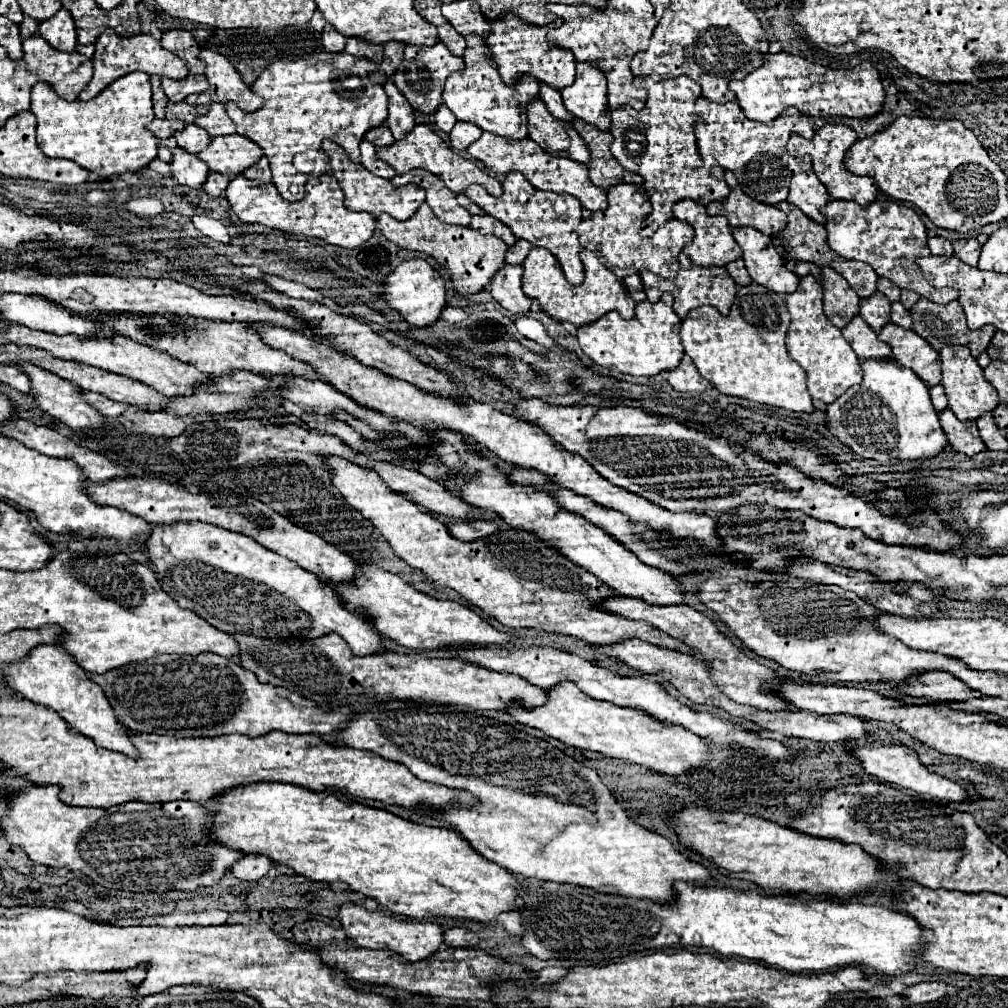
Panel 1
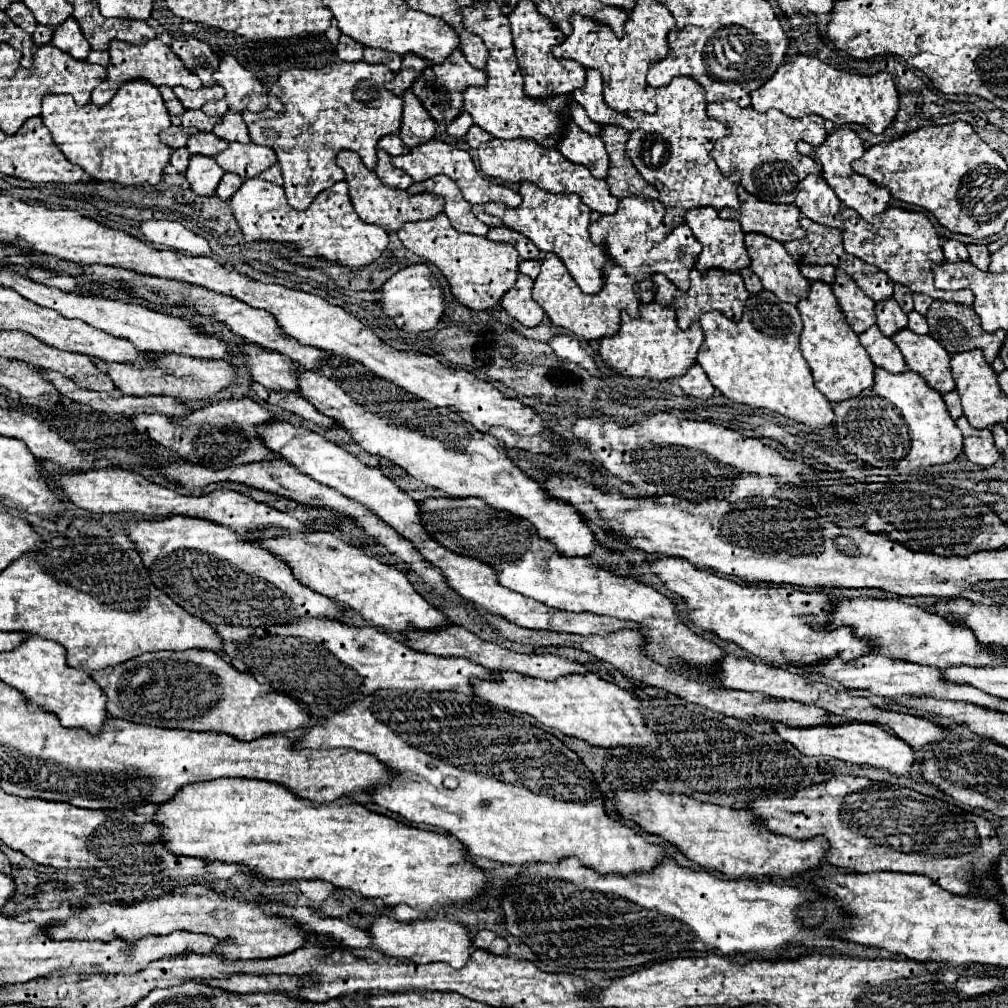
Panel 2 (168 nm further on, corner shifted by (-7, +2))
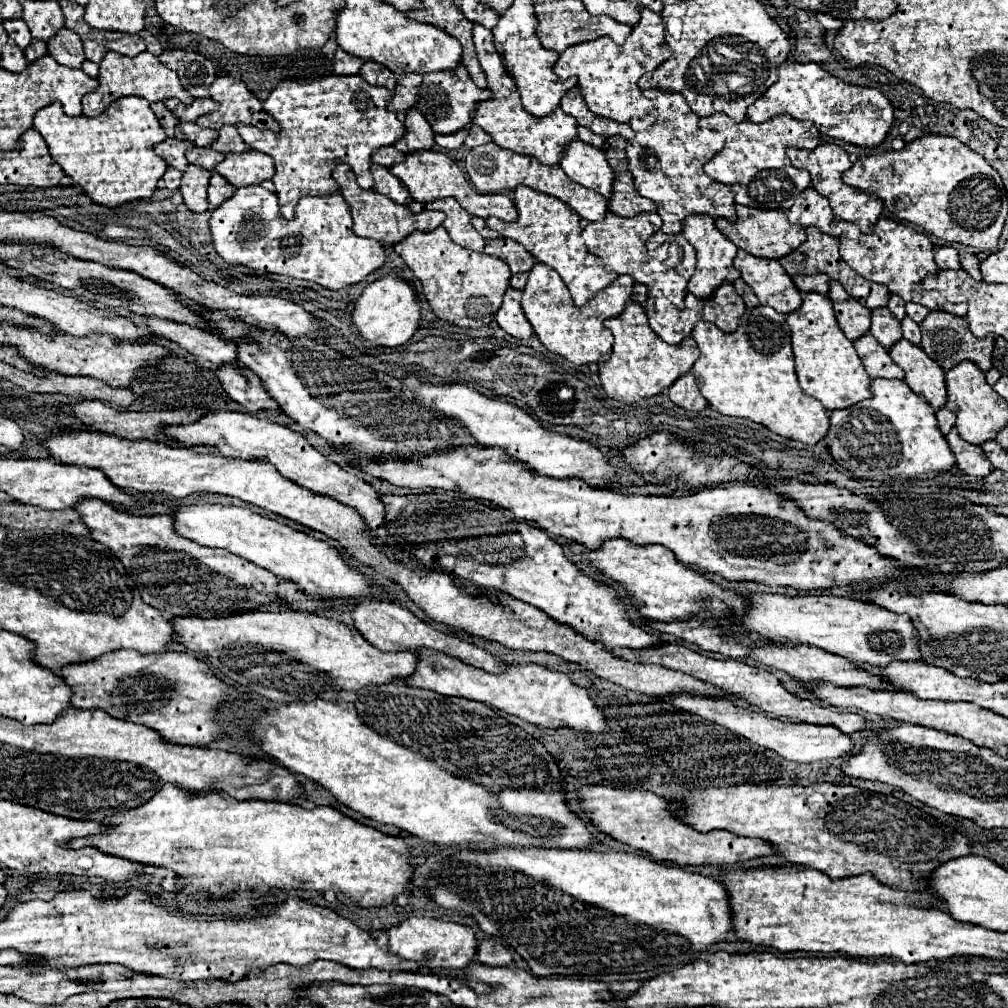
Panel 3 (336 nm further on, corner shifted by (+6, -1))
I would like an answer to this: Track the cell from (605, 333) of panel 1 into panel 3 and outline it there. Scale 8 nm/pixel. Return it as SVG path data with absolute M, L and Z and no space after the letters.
M628 303L618 317L606 319L606 327L614 335L614 347L608 361L598 363L598 375L608 397L622 403L634 403L644 397L652 397L668 389L680 375L686 375L692 369L692 363L698 359L700 351L692 337L686 337L678 345L664 343L648 325L646 311L638 303Z

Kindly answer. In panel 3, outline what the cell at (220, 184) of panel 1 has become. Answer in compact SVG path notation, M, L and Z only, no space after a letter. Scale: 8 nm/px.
M216 171L212 173L212 179L210 179L210 185L208 185L208 201L210 201L210 207L216 209L222 201L226 201L228 197L232 197L236 191L236 187L232 187L222 175L218 175Z

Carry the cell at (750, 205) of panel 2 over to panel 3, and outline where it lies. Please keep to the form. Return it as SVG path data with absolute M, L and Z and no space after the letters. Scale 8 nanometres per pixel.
M736 205L736 221L730 223L728 219L716 219L716 227L732 239L732 243L756 257L766 259L780 259L782 255L788 255L796 247L800 247L806 239L804 227L788 223L788 217L780 209L752 209L746 205Z

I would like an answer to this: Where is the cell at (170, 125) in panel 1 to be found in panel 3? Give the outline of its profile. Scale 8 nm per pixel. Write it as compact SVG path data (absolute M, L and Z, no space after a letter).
M168 137L168 139L164 139L162 143L158 143L156 147L154 147L154 151L156 151L156 155L160 155L170 167L174 167L174 169L178 169L178 171L186 171L186 165L188 165L188 161L186 161L186 151L188 149L192 149L194 145L192 143L188 143L188 141L180 141L180 139L174 139L174 137Z

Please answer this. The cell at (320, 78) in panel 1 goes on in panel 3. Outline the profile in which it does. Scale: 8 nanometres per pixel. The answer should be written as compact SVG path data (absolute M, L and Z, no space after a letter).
M326 75L308 83L286 79L280 81L264 101L264 109L278 121L280 133L260 131L254 125L238 125L238 133L246 145L274 159L276 173L272 183L276 185L282 217L294 217L294 207L302 195L336 193L338 183L324 181L332 177L336 163L352 165L358 185L362 189L372 187L372 151L382 145L394 145L404 133L398 115L386 107L388 99L388 89L366 83L362 75Z

